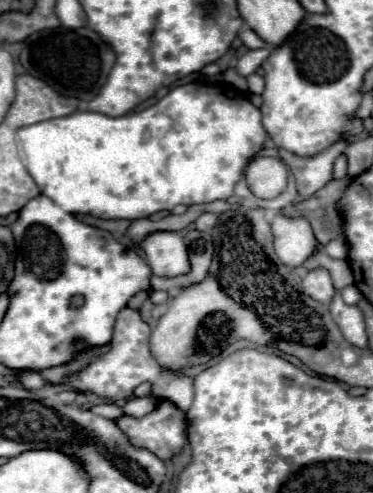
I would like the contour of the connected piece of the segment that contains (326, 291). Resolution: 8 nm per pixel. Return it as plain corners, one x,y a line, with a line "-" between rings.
315,269
309,271
303,277
303,293
315,301
321,303
331,303
331,299
335,297
335,287
331,283
331,277
325,269

